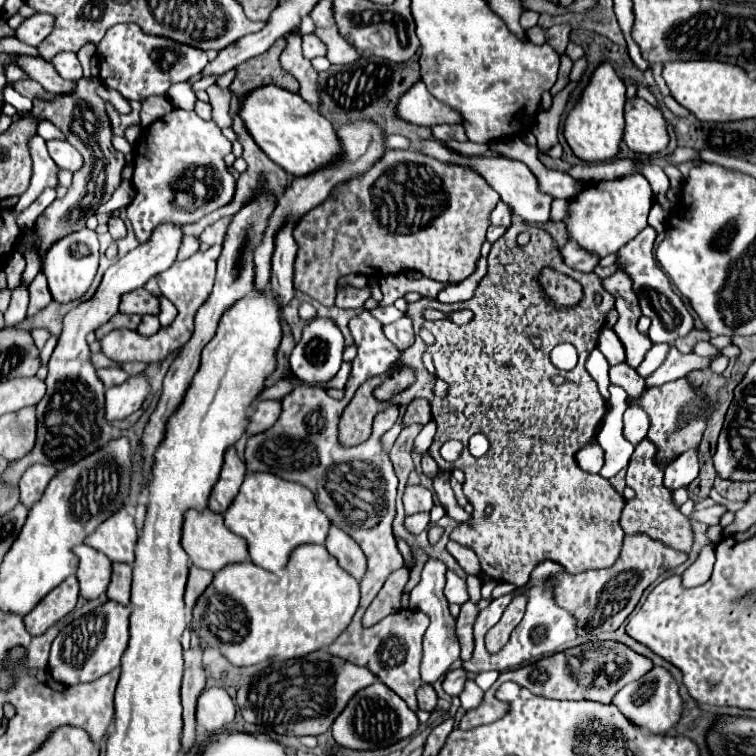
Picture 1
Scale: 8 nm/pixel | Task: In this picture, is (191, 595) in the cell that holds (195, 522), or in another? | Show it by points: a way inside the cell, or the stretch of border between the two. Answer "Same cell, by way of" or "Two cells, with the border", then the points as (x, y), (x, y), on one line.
Two cells, with the border (190, 565), (195, 565), (197, 568), (202, 568), (203, 570), (208, 570), (214, 573)

